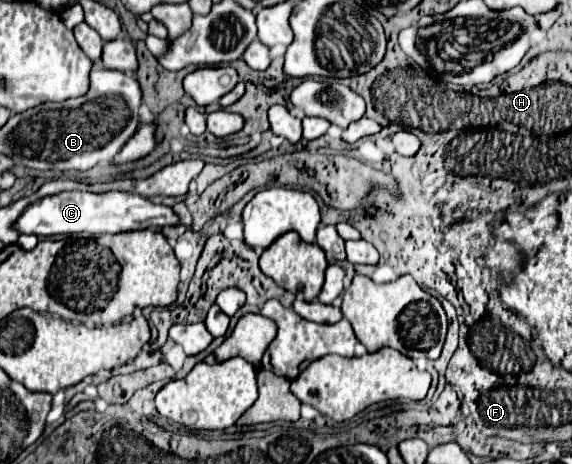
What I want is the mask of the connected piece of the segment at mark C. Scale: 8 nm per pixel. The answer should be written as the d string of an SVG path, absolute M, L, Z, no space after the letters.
M65 191L53 197L45 197L35 205L29 205L23 215L19 217L19 233L33 233L37 237L53 237L53 235L78 236L97 239L105 234L135 231L135 229L149 229L149 227L165 227L177 225L179 219L167 205L155 205L149 199L135 195L135 193L83 193L83 191Z

